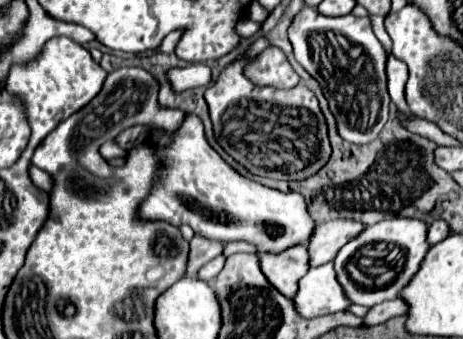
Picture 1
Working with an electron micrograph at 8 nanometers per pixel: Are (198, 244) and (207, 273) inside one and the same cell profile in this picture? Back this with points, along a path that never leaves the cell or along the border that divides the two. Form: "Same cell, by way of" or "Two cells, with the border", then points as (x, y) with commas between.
Two cells, with the border (196, 276), (198, 270), (200, 270), (200, 268), (204, 264), (207, 264), (210, 260), (213, 260), (216, 256), (222, 255)

